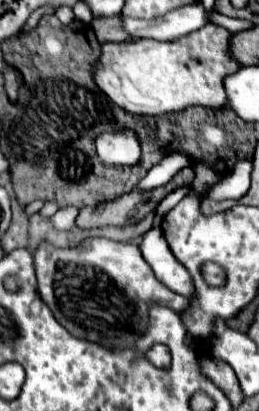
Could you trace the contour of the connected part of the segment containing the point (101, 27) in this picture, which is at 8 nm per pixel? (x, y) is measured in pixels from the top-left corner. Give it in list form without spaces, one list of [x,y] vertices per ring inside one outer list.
[[[109,16],[109,18],[93,18],[91,28],[95,30],[95,36],[99,42],[119,42],[129,40],[129,34],[123,28],[121,16]]]

